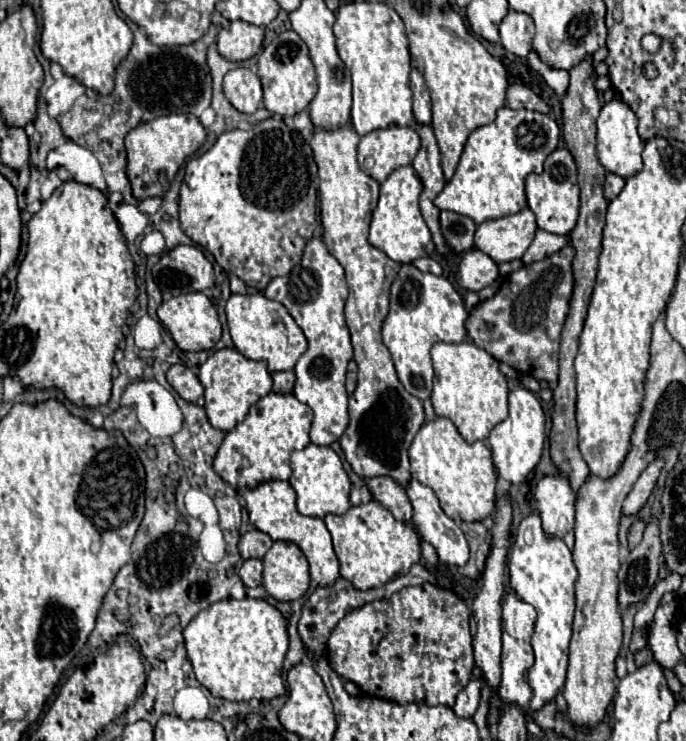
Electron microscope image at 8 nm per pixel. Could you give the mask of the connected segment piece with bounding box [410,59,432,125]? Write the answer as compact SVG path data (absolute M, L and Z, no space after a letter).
M412 59L412 75L410 75L410 87L414 93L414 121L422 125L432 123L432 111L430 111L430 95L426 91L426 83L422 79L422 73L416 67L416 61Z

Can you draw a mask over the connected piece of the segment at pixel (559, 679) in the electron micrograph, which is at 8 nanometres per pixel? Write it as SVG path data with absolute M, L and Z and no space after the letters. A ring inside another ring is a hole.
M532 513L522 519L516 531L516 539L508 559L508 571L510 587L516 593L516 597L520 597L520 601L528 601L536 609L536 625L532 633L534 665L528 675L532 687L532 705L528 719L532 719L532 713L538 711L550 699L554 699L564 687L568 667L568 645L572 637L572 621L576 609L576 569L566 543L558 537L548 537L548 533L544 533L542 529L540 515Z

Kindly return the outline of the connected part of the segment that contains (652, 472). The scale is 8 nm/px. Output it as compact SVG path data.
M658 459L658 461L650 463L650 465L642 471L642 475L640 475L638 481L634 483L632 491L628 493L628 497L626 497L624 505L622 505L622 515L636 515L636 513L644 507L644 503L648 501L654 485L656 485L656 481L658 481L658 475L660 475L662 465L664 465L664 461Z

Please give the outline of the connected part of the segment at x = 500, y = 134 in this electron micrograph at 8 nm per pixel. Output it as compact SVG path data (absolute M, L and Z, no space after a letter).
M500 107L492 125L478 127L468 135L456 173L446 181L442 193L434 199L434 205L472 217L476 223L518 213L526 207L526 175L542 171L544 159L558 147L558 139L560 129L548 115Z

